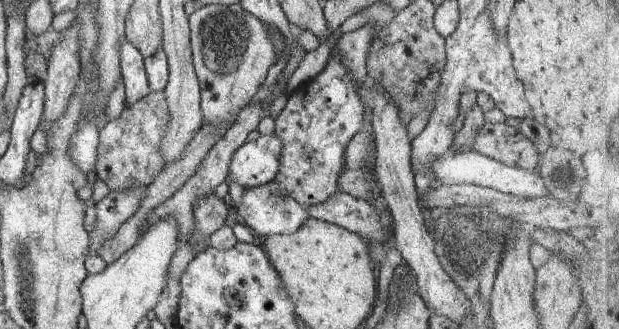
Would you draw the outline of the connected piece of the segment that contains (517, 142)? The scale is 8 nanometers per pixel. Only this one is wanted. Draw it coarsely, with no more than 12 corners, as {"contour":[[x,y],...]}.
{"contour":[[485,122],[473,150],[527,171],[541,154],[520,129]]}

